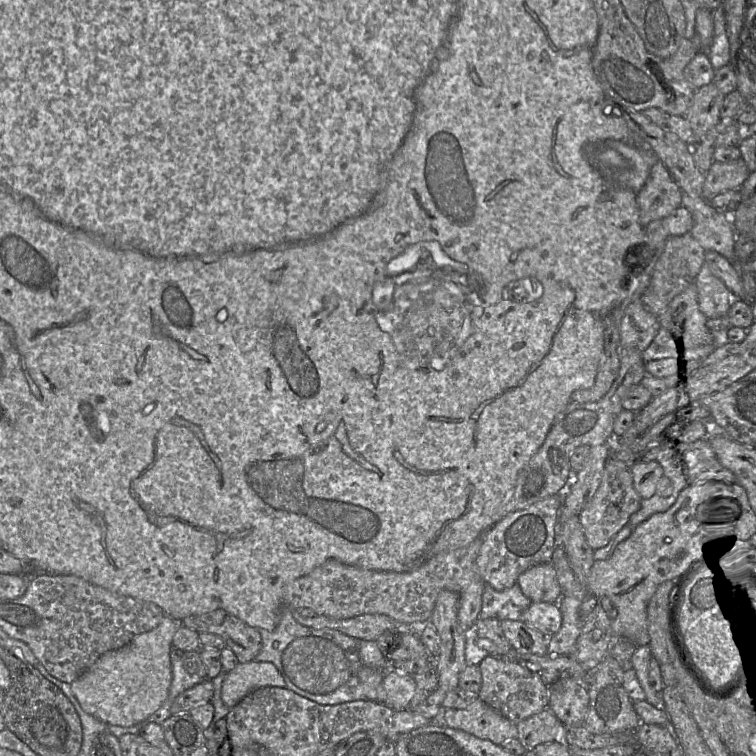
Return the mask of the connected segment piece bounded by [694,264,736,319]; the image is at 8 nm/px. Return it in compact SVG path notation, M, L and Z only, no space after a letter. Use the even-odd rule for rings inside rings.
M703 264L694 280L700 310L710 319L726 316L735 300L725 283Z

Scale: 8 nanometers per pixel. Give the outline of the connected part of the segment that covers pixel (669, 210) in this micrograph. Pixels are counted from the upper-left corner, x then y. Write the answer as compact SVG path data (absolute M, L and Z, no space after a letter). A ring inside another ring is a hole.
M660 160L653 165L646 183L636 195L643 227L666 218L681 206L682 191Z

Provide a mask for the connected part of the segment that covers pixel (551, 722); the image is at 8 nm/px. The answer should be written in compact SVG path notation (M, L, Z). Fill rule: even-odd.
M547 708L521 720L516 725L517 739L528 752L539 744L561 739L562 725Z

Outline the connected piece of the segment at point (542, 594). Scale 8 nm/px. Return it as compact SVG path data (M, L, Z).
M550 562L527 569L516 583L531 602L557 603L562 596L555 569Z

